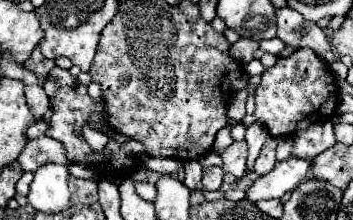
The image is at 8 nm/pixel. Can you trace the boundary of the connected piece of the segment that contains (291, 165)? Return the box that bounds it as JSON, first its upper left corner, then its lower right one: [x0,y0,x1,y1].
[246,157,310,203]

